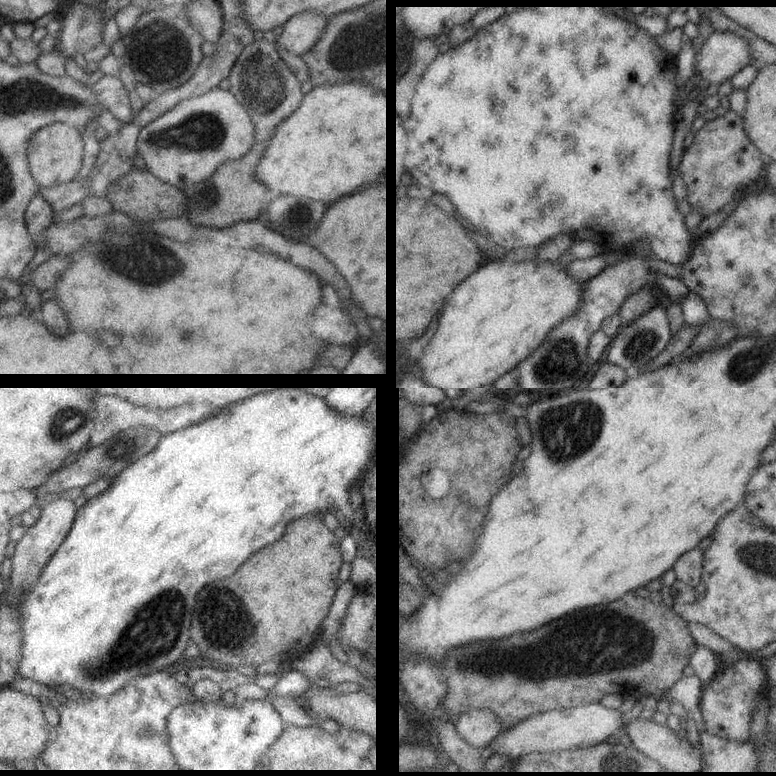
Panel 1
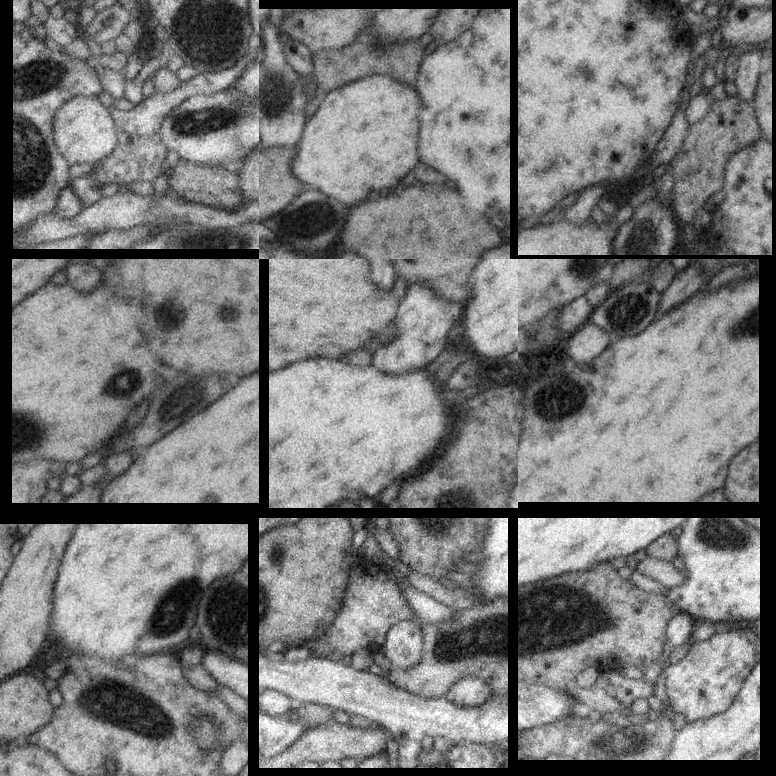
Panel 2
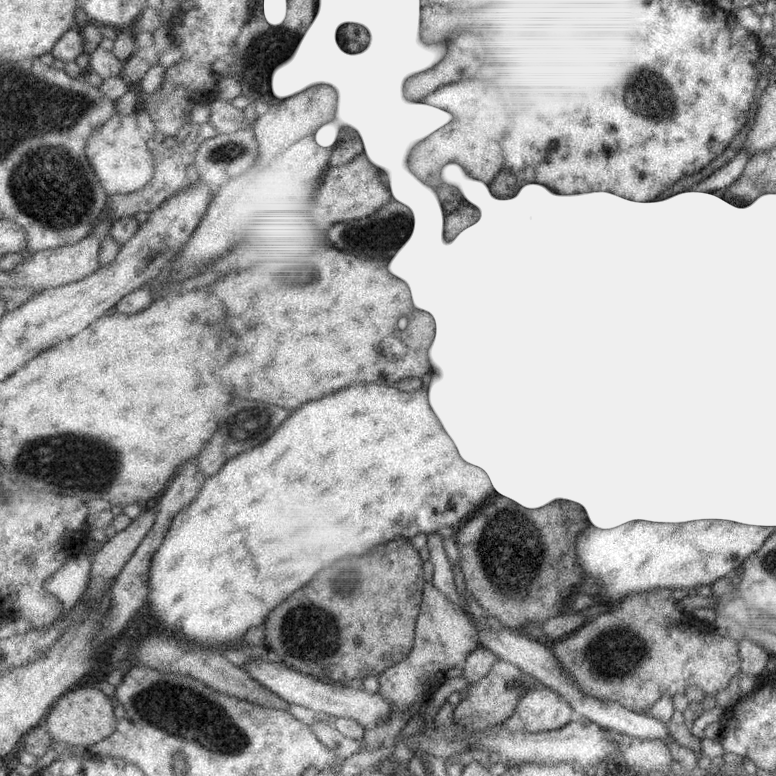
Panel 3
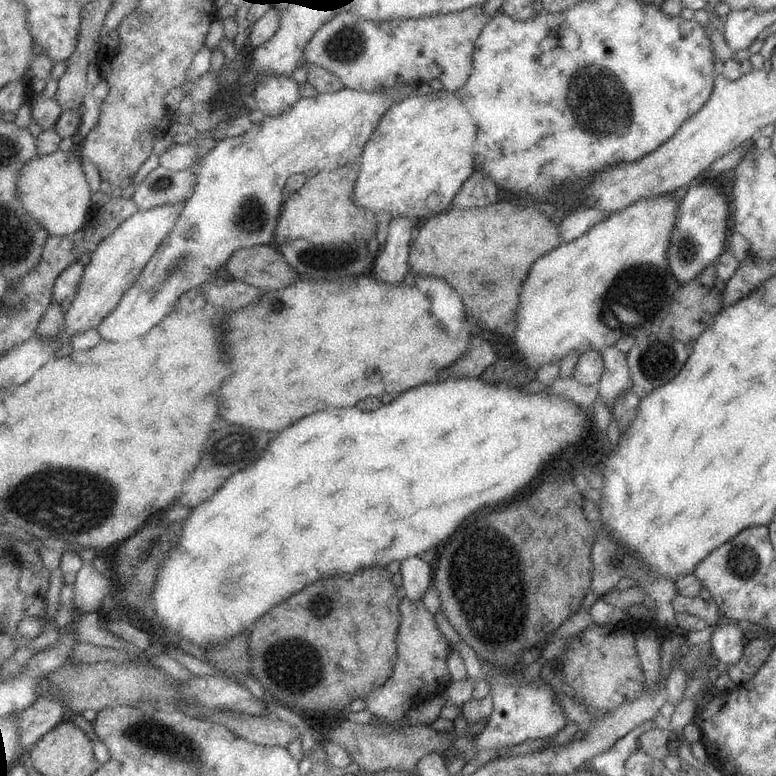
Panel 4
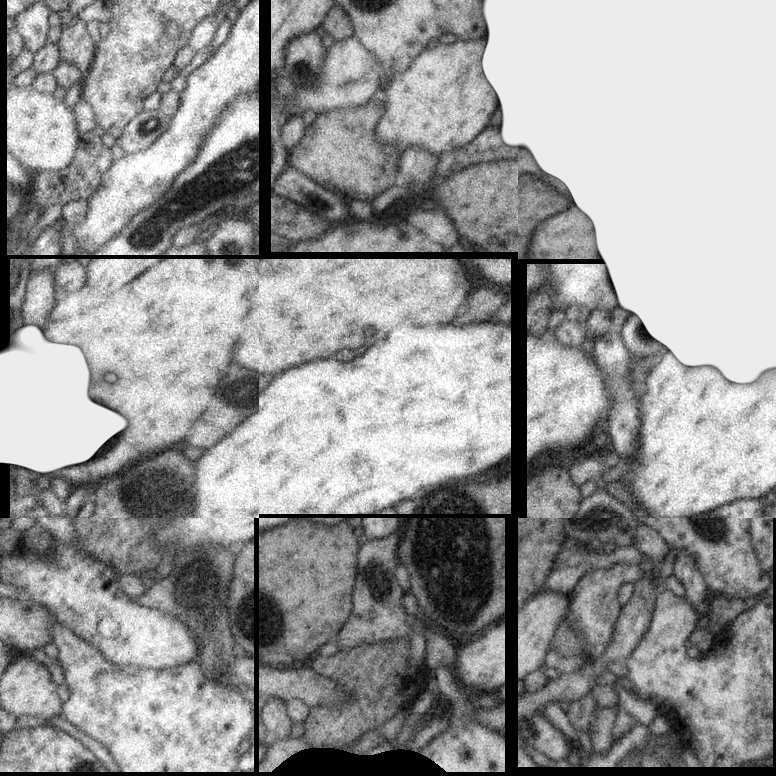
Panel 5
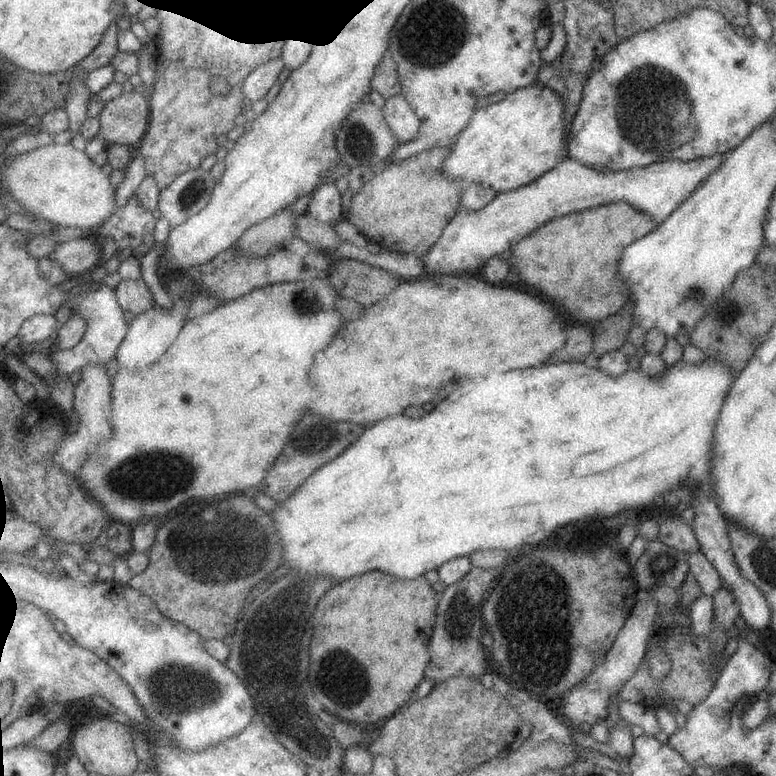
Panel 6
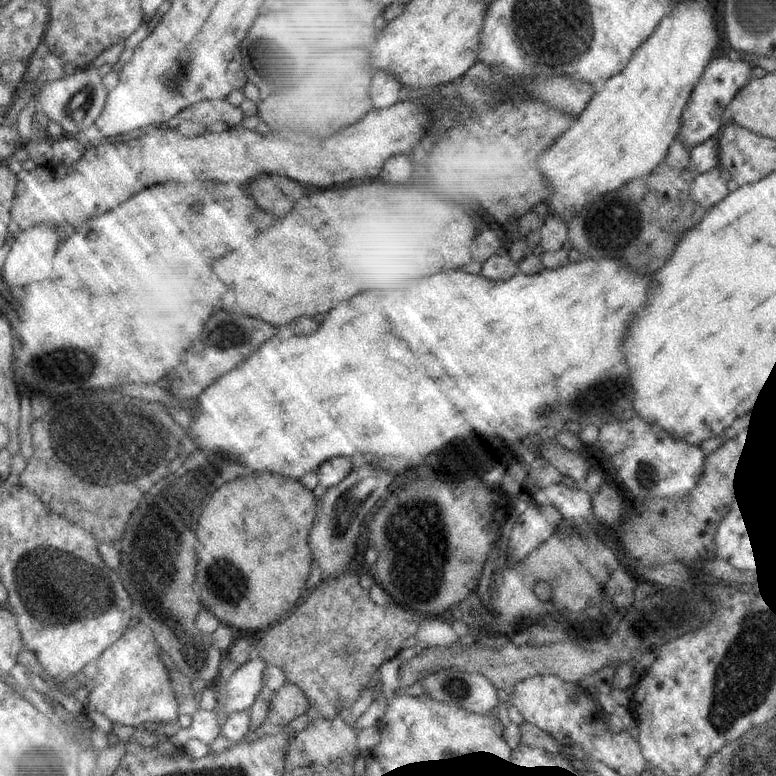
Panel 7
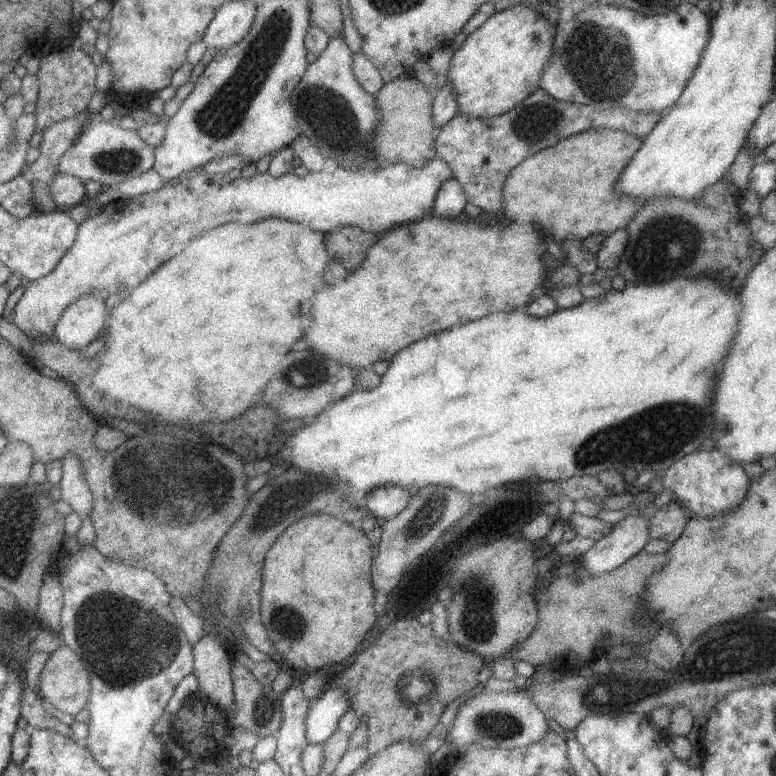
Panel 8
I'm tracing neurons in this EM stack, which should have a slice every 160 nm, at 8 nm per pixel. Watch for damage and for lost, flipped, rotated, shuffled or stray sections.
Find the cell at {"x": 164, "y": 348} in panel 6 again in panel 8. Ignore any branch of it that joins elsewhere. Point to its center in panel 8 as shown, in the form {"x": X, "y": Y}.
{"x": 85, "y": 322}

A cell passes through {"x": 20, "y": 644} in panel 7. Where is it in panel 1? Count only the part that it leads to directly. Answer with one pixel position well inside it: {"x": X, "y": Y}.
{"x": 11, "y": 724}

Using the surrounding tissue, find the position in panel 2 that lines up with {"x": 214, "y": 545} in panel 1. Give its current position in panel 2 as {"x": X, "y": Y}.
{"x": 221, "y": 537}

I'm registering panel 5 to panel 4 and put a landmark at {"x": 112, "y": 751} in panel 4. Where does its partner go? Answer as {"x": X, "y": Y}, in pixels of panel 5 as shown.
{"x": 71, "y": 689}

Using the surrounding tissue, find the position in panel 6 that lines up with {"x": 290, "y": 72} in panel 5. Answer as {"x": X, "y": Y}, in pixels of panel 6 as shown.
{"x": 334, "y": 131}

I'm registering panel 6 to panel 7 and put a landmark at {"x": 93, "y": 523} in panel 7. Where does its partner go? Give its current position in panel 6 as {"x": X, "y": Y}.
{"x": 214, "y": 624}

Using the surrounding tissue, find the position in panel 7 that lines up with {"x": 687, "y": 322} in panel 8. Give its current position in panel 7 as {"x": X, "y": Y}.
{"x": 635, "y": 285}

